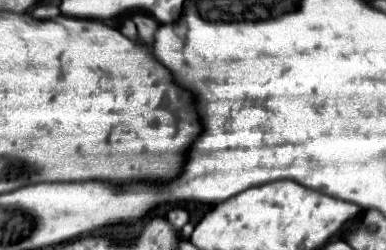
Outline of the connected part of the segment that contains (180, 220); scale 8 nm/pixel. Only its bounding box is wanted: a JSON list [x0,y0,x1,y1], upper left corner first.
[167,208,189,230]

